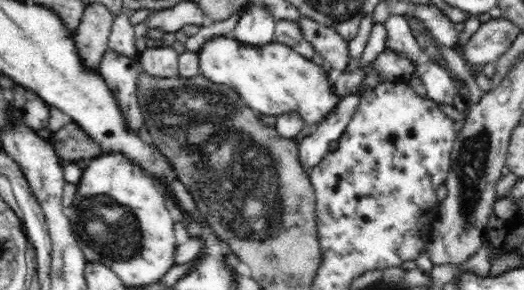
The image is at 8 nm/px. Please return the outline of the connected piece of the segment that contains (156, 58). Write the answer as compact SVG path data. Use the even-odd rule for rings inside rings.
M169 45L145 48L138 60L147 75L153 78L176 78L179 73L179 54Z

